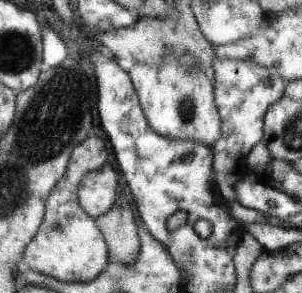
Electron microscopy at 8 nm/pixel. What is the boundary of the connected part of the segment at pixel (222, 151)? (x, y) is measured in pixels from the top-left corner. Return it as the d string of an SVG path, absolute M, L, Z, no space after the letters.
M213 58L212 78L216 109L222 119L222 136L213 146L213 171L220 194L227 200L236 200L235 183L240 180L235 173L235 161L247 157L263 138L264 116L268 108L284 96L286 82L274 70L246 59Z

